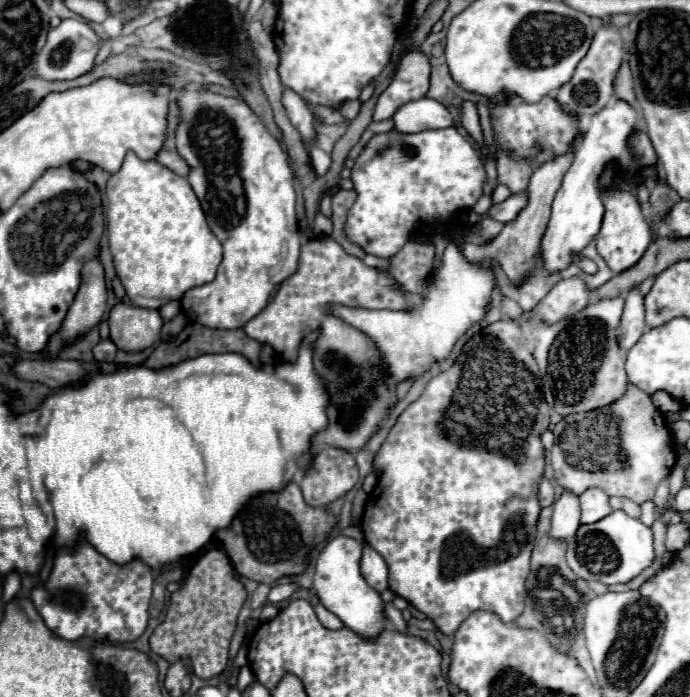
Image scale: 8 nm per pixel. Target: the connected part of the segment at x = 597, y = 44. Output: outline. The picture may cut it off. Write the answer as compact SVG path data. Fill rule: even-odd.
M602 22L600 28L596 30L596 36L594 36L594 42L592 42L588 54L580 60L580 64L578 64L574 76L570 78L570 82L564 84L554 94L554 98L566 110L570 110L576 116L596 114L614 96L614 78L616 78L616 74L618 74L618 70L622 66L622 60L624 60L624 42L622 42L622 36L618 34L618 28L612 26L610 22Z

